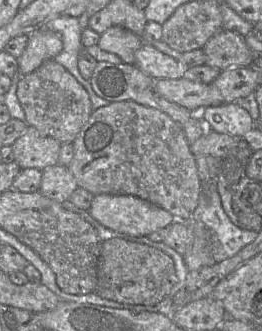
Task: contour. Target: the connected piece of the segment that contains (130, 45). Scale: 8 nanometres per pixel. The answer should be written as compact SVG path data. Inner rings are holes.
M112 26L100 34L97 46L117 55L124 63L135 64L135 54L142 44L143 39L135 33L120 26Z

